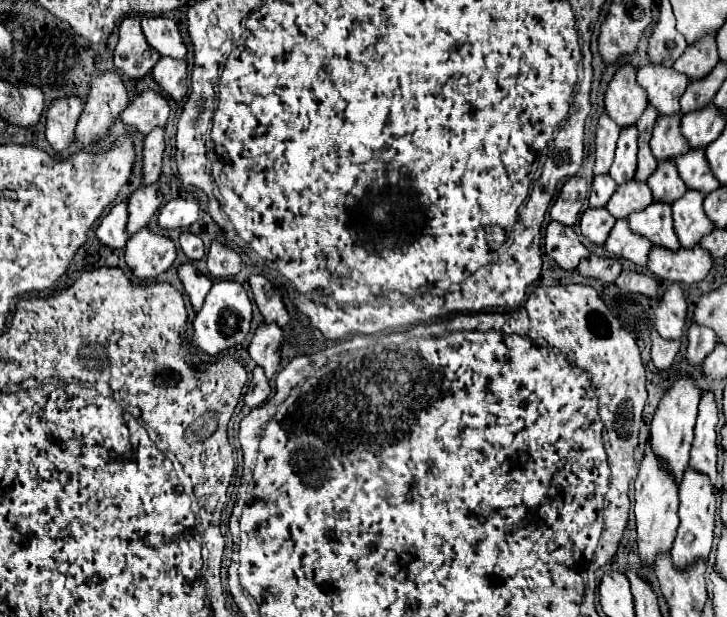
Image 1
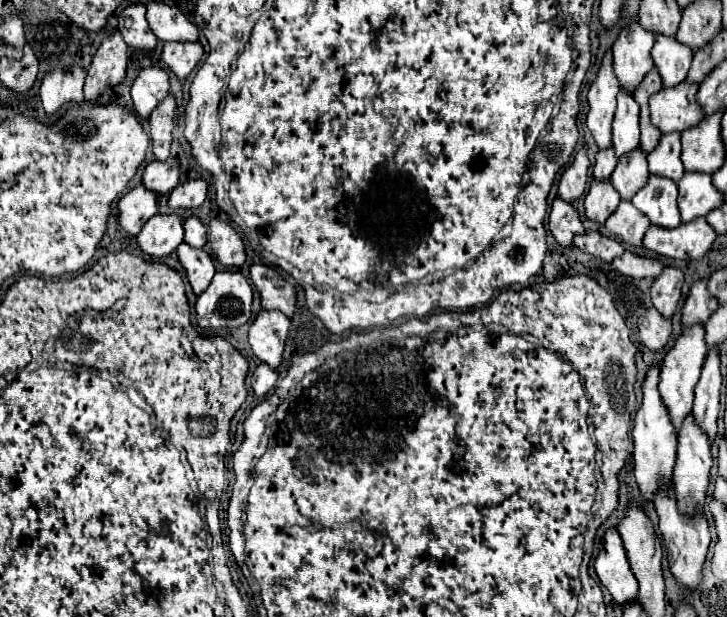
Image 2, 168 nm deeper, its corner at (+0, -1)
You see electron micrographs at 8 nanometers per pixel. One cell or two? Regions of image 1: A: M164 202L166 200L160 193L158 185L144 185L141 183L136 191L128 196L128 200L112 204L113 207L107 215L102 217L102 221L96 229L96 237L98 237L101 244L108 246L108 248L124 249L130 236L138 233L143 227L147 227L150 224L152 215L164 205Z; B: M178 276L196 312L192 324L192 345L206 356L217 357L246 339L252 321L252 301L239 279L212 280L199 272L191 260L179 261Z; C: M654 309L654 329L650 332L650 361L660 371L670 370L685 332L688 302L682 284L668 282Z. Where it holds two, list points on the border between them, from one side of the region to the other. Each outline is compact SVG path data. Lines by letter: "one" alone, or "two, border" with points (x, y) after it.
A: two, border (128, 200), (126, 228), (130, 235)
B: two, border (213, 281), (204, 296), (200, 308), (195, 311)
C: two, border (655, 327), (665, 338), (679, 340)

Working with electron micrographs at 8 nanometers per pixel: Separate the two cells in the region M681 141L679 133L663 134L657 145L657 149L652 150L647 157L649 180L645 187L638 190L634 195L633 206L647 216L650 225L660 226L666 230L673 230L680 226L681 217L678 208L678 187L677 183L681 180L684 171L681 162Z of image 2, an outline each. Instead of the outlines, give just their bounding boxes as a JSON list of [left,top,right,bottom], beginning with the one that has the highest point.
[[646,133,685,183],[630,175,682,230]]

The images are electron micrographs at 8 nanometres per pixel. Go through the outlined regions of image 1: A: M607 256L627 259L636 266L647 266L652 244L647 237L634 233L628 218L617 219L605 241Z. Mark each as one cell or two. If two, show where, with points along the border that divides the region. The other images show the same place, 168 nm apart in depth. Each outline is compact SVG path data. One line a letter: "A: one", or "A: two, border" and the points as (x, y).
A: one

